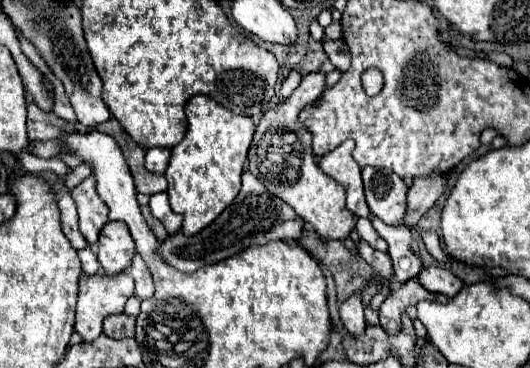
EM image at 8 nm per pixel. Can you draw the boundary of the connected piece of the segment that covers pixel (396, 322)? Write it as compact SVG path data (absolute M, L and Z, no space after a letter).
M410 279L402 285L398 285L390 295L388 299L382 303L380 307L380 325L382 329L388 333L388 335L396 335L402 327L400 323L400 315L406 311L408 305L416 305L418 301L440 301L440 303L446 303L448 297L440 295L440 293L430 293L426 291L418 281Z

